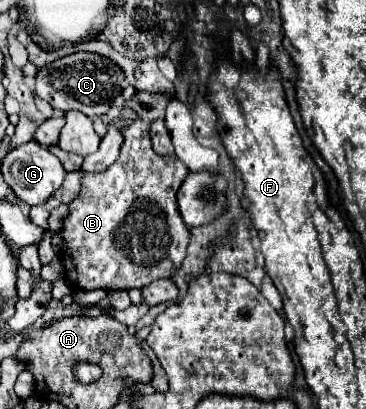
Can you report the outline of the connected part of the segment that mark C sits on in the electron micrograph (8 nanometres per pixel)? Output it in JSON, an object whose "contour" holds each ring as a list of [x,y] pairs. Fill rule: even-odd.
{"contour":[[[74,52],[70,56],[54,60],[50,68],[48,66],[40,68],[36,74],[34,92],[42,100],[50,102],[54,110],[60,110],[60,112],[78,110],[94,120],[108,112],[108,108],[112,106],[112,100],[122,90],[122,82],[124,82],[124,72],[112,60],[92,52]]]}

